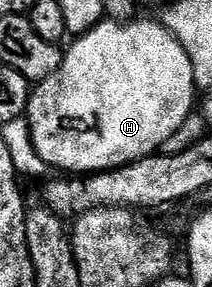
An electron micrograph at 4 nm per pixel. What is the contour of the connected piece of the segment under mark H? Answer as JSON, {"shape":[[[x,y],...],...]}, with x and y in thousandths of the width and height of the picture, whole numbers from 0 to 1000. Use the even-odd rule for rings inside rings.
{"shape":[[[665,63],[637,66],[627,77],[542,77],[486,66],[420,111],[363,129],[344,143],[349,157],[330,171],[321,164],[307,171],[292,226],[226,275],[193,282],[156,310],[132,380],[142,481],[160,502],[170,537],[212,571],[231,571],[241,589],[297,585],[311,596],[297,603],[311,606],[439,606],[495,599],[528,585],[566,585],[580,571],[618,571],[627,557],[731,540],[759,519],[745,512],[778,488],[811,484],[854,453],[858,429],[896,404],[896,387],[910,376],[920,387],[925,376],[925,348],[915,362],[915,321],[925,324],[915,254],[896,233],[896,206],[863,181],[854,160],[840,157],[835,139],[802,122],[797,108],[759,80],[745,84],[722,84],[708,70],[665,70]]]}

